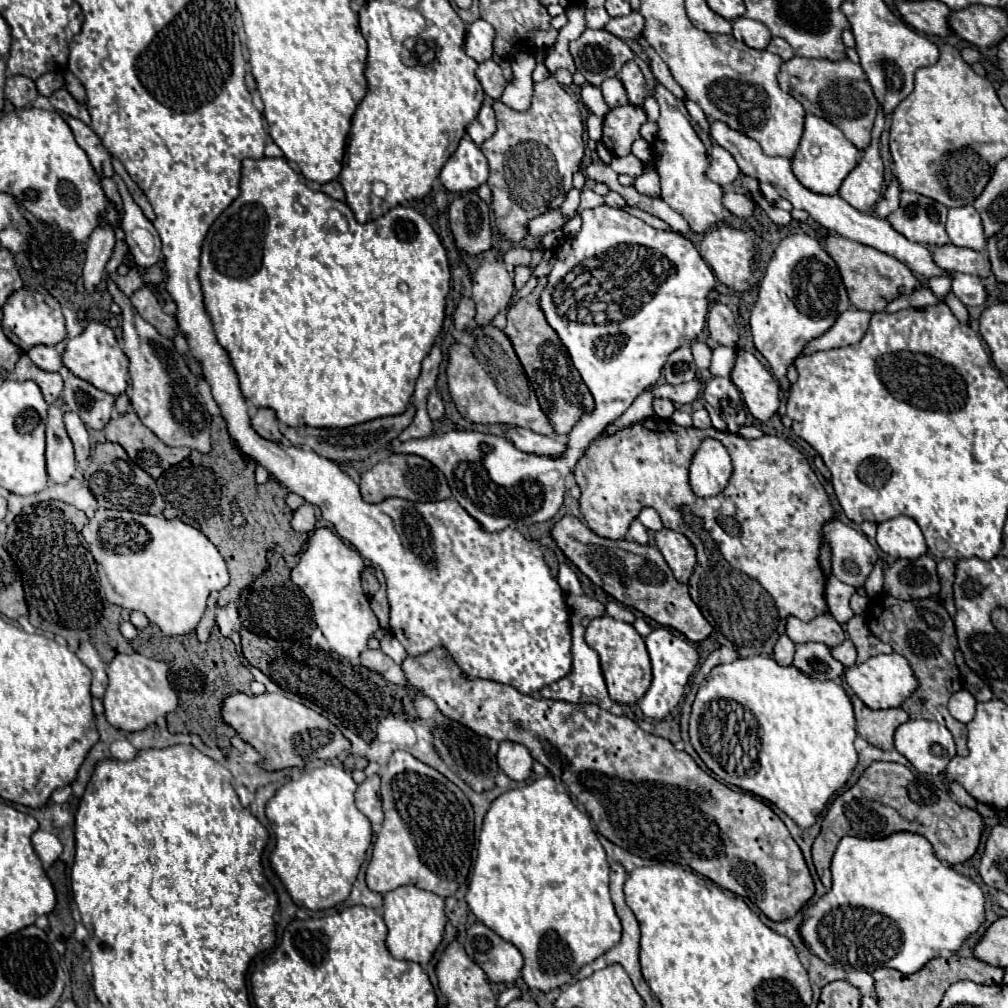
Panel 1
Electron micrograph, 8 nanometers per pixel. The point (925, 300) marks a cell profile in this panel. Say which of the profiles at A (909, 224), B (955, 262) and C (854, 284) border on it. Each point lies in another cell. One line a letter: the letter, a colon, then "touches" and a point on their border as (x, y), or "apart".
A: apart
B: apart
C: touches (898, 296)

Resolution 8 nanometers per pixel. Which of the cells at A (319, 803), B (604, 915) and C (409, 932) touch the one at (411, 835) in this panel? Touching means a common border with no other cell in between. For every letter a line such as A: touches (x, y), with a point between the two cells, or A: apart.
A: touches (372, 843)
B: touches (471, 868)
C: touches (418, 888)

